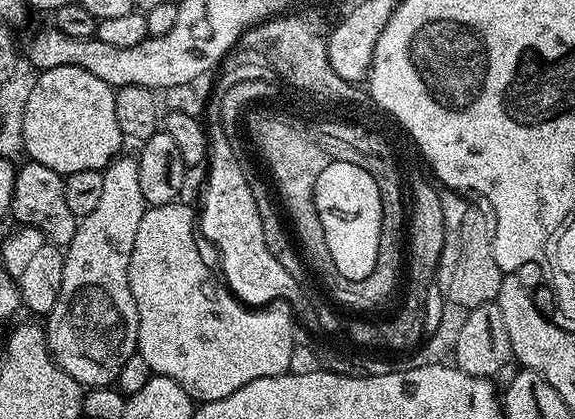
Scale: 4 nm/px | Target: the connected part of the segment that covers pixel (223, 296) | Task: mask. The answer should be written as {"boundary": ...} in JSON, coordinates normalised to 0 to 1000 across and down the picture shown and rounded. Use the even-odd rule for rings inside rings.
{"boundary":[[[311,484],[257,494],[245,520],[245,539],[238,539],[238,568],[231,568],[224,683],[242,752],[238,847],[259,864],[268,895],[301,902],[301,912],[308,912],[308,921],[315,921],[339,959],[398,950],[398,940],[419,931],[419,921],[433,921],[433,912],[447,902],[494,895],[517,819],[517,773],[506,737],[490,721],[445,735],[417,721],[393,675],[384,673],[376,652],[376,661],[367,652],[346,594],[341,499]]]}

